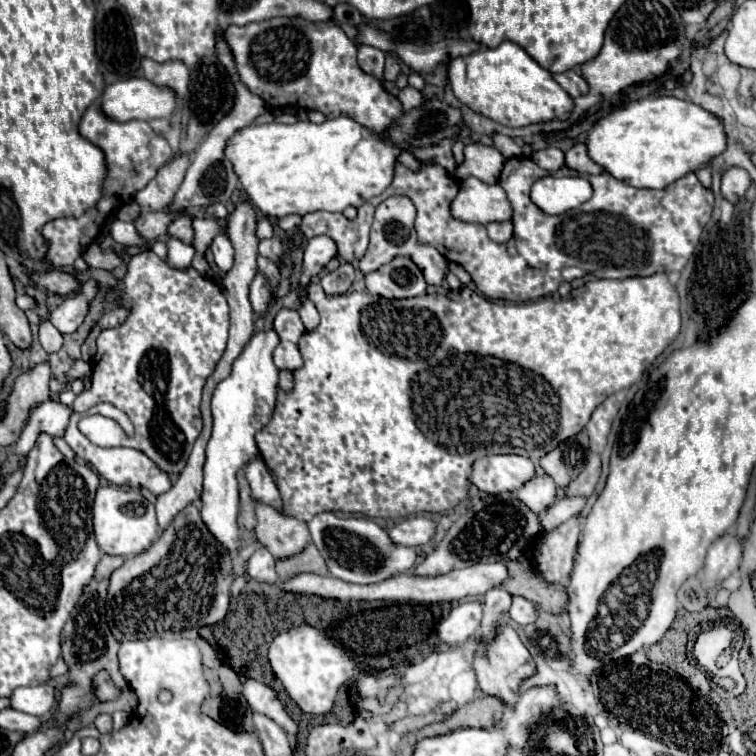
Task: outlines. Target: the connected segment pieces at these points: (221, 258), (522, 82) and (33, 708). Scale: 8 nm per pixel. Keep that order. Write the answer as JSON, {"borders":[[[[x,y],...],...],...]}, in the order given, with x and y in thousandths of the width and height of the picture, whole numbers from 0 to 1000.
{"borders":[[[[290,310],[290,312],[282,317],[282,323],[279,323],[279,333],[282,333],[282,339],[284,339],[284,349],[287,349],[295,360],[300,360],[300,357],[308,352],[311,331],[308,331],[308,325],[306,325],[306,320],[303,320],[300,312]]],[[[663,56],[657,63],[636,63],[620,74],[607,74],[594,82],[591,106],[599,116],[602,130],[620,140],[626,148],[644,153],[665,167],[700,167],[708,161],[724,161],[731,156],[750,156],[753,146],[758,143],[755,127],[731,106],[729,95],[716,90],[689,61],[679,56]]],[[[62,905],[20,910],[15,918],[15,937],[41,947],[57,950],[67,942],[70,934],[73,934],[73,915]]]]}

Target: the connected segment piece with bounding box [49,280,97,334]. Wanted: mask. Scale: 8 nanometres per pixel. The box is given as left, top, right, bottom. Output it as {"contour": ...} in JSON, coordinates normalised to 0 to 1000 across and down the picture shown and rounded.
{"contour":[[[112,373],[107,381],[107,389],[102,394],[89,394],[86,399],[81,399],[70,413],[67,413],[67,429],[78,437],[78,439],[99,439],[104,434],[104,429],[110,426],[112,415],[115,415],[115,405],[118,397],[128,389],[128,376]]]}

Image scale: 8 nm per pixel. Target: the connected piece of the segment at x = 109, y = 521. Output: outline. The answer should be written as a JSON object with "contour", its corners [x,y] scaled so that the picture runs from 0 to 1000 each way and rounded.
{"contour":[[[134,643],[128,648],[123,667],[123,704],[131,725],[139,733],[152,733],[165,738],[187,733],[210,709],[205,672],[187,656],[187,651],[179,648],[165,651],[157,643]]]}

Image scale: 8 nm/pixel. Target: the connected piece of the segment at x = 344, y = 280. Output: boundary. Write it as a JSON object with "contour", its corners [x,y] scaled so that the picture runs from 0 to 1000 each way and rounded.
{"contour":[[[451,349],[443,360],[435,360],[425,368],[425,378],[433,389],[456,389],[470,368],[470,354],[464,349]]]}

